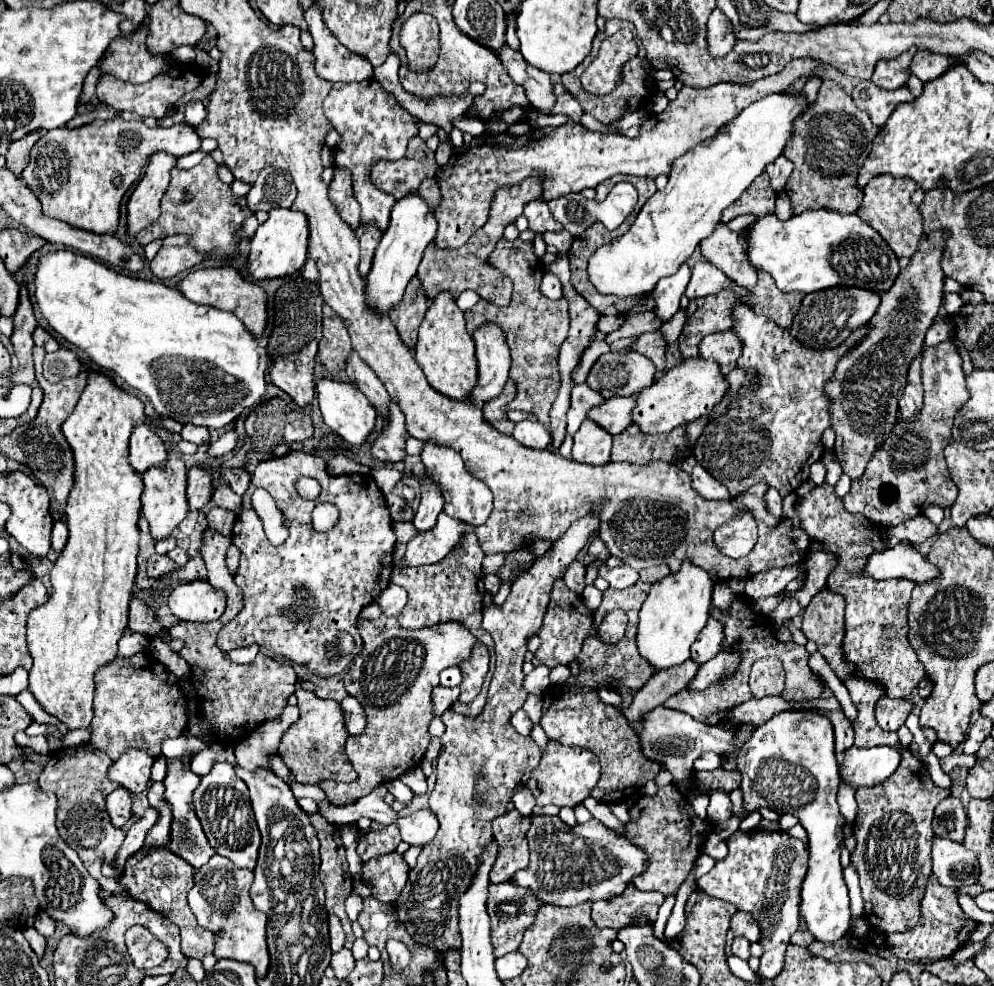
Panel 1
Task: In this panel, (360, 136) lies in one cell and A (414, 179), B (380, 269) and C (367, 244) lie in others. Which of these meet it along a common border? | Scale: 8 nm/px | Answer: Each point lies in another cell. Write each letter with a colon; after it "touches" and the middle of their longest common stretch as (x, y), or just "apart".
A: touches (388, 160)
B: touches (390, 215)
C: touches (373, 224)

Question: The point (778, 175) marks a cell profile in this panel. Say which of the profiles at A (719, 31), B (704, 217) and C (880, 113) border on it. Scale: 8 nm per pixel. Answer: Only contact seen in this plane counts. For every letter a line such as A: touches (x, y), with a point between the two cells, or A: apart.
A: apart
B: touches (772, 161)
C: apart

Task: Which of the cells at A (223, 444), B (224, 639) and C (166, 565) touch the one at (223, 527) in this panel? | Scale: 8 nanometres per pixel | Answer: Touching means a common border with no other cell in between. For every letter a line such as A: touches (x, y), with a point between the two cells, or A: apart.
A: apart
B: touches (233, 526)
C: apart

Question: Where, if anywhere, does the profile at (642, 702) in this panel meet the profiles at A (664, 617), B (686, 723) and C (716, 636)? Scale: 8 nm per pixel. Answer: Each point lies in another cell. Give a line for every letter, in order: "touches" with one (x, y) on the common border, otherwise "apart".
A: touches (673, 666)
B: touches (649, 711)
C: touches (696, 660)

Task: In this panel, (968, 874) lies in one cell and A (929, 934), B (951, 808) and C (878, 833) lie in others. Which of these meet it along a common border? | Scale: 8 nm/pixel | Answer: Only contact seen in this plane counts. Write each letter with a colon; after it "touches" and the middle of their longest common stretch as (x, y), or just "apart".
A: touches (942, 883)
B: touches (949, 839)
C: touches (931, 856)

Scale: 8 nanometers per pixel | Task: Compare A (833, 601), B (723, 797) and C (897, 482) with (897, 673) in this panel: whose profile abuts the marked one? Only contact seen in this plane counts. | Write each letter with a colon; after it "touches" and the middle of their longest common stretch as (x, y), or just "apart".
A: touches (844, 629)
B: apart
C: touches (861, 514)

